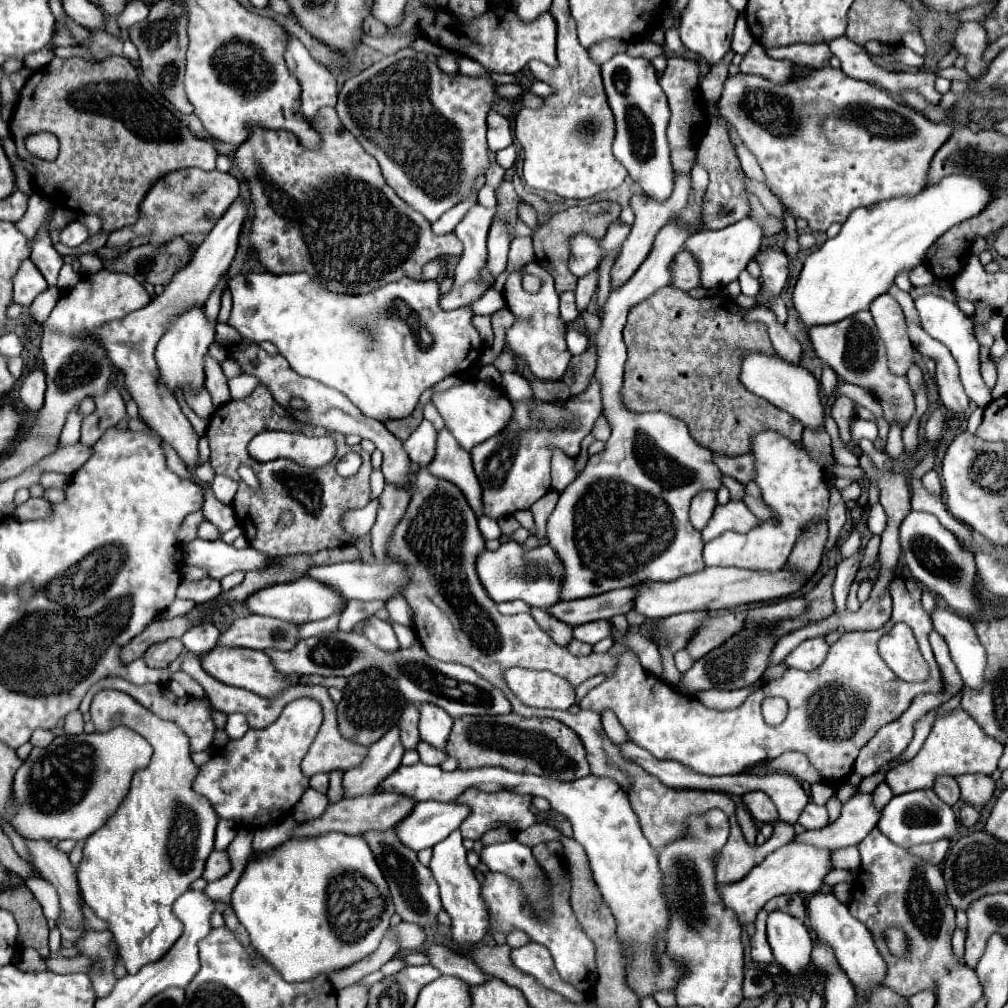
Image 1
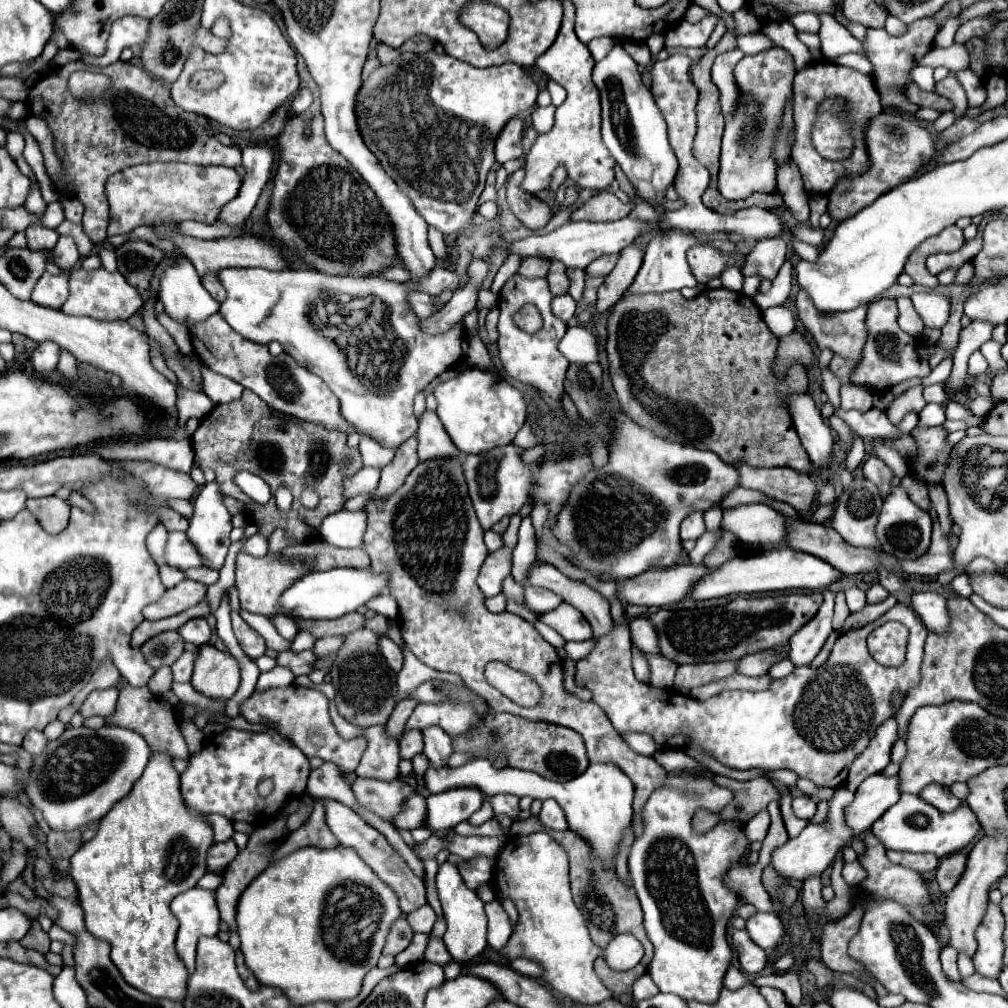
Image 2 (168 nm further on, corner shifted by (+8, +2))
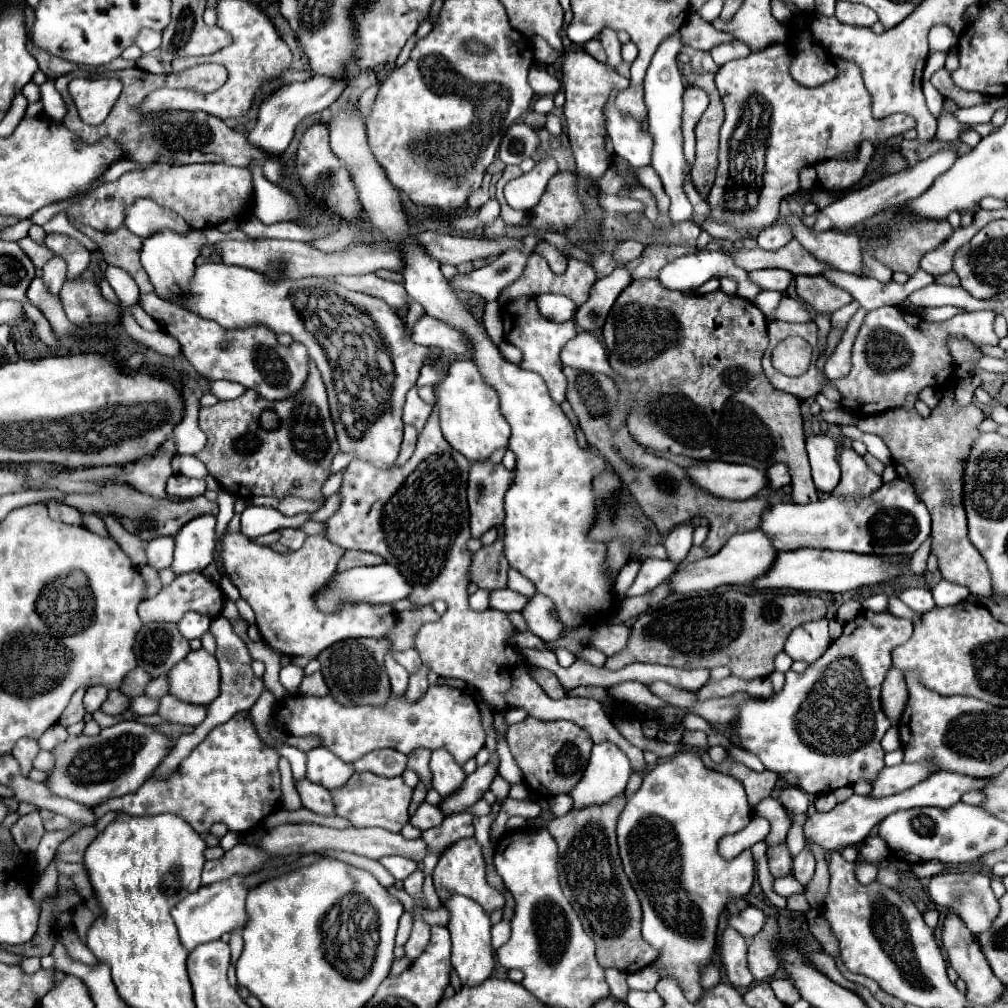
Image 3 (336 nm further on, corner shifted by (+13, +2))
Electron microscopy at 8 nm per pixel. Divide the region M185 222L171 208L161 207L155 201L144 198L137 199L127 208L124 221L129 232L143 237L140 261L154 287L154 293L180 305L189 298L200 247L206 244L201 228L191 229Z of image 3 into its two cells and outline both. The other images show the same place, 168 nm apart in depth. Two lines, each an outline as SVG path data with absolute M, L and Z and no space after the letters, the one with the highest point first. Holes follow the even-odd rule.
M137 199L127 208L124 221L129 232L143 237L151 237L162 230L172 230L172 233L186 234L191 227L186 225L185 219L173 212L171 208L161 207L151 199Z
M199 228L191 229L191 232L186 234L162 230L143 240L140 261L158 297L180 305L188 300L196 260L200 257L200 247L206 244L205 238Z

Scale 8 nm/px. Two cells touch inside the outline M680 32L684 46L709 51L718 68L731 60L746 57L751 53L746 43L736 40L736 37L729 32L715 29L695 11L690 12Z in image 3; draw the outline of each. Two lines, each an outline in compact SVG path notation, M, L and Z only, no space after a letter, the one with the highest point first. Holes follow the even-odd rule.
M695 11L690 12L680 32L684 46L701 51L713 50L717 45L733 43L736 40L736 37L729 32L715 29L711 23L703 20Z
M735 40L733 43L722 43L709 50L710 56L713 58L714 63L718 68L721 68L725 63L738 58L750 55L751 50L746 43Z

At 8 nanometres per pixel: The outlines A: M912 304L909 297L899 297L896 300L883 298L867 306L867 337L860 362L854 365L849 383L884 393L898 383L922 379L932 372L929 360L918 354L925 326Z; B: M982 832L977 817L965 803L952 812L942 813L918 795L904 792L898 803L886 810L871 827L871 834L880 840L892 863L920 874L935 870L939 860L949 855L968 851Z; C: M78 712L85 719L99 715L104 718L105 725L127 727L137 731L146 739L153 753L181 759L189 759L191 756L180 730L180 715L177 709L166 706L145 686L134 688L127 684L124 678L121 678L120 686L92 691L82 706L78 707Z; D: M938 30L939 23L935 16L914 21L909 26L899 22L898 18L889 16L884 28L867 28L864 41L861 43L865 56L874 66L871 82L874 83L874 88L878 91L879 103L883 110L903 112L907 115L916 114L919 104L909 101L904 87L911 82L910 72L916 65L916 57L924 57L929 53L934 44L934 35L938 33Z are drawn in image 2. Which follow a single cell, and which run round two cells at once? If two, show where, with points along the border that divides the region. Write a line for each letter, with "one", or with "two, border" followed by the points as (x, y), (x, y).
A: two, border (896, 300), (897, 323), (904, 330), (921, 339)
B: two, border (887, 850), (931, 852), (938, 860)
C: two, border (127, 684), (119, 690), (114, 711), (104, 719)
D: two, border (907, 26), (899, 35), (892, 35), (885, 28)

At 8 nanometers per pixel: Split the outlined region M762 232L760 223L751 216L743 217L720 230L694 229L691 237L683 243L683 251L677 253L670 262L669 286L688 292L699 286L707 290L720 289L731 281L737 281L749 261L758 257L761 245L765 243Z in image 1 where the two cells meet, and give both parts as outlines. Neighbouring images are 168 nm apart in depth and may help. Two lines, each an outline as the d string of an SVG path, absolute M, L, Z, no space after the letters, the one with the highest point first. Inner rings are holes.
M751 216L743 217L737 223L720 230L694 229L691 237L683 243L683 250L692 254L698 264L700 287L714 290L726 287L731 281L737 281L749 261L758 257L761 245L765 243L762 232L760 223Z
M683 250L673 257L669 266L670 284L680 291L688 292L700 286L699 267L692 254Z

